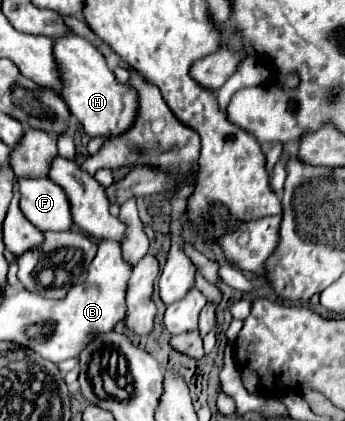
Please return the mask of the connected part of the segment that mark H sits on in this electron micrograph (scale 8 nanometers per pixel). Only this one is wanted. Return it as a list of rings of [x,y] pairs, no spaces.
[[[65,36],[55,40],[55,58],[61,66],[61,78],[65,84],[63,100],[89,138],[115,138],[135,124],[139,94],[133,86],[117,82],[103,52],[95,44],[81,36]]]

